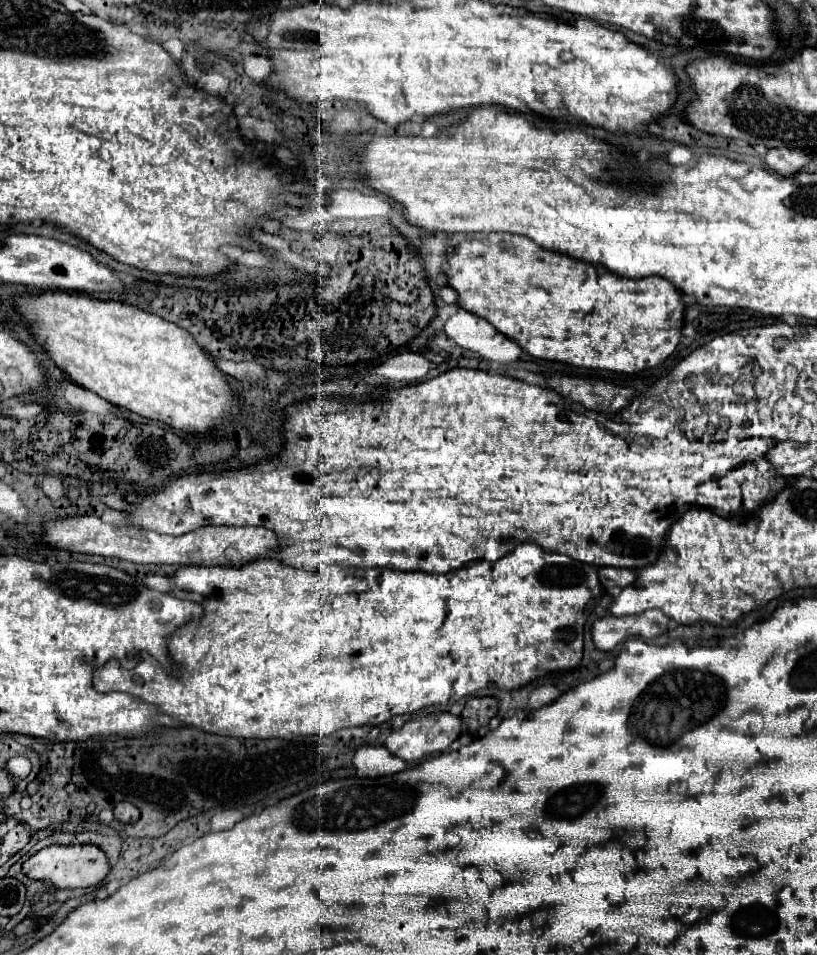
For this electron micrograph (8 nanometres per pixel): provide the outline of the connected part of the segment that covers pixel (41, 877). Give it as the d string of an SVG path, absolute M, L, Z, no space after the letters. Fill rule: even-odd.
M49 845L23 863L23 873L35 881L47 881L57 889L95 887L111 871L107 855L95 845Z

